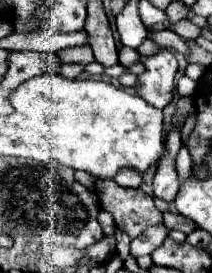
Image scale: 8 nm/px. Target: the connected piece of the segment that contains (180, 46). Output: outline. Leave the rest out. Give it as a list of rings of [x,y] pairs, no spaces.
[[[161,30],[157,34],[149,34],[149,38],[153,38],[157,44],[161,46],[167,46],[171,50],[179,50],[181,54],[187,54],[189,52],[189,40],[171,32],[171,30]]]

